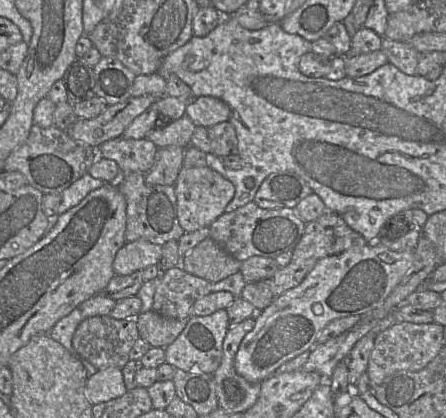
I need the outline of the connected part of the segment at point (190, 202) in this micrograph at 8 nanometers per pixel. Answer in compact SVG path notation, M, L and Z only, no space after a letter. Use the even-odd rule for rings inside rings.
M183 166L174 187L178 221L186 233L210 227L225 213L225 207L235 194L234 185L209 166L194 168Z

